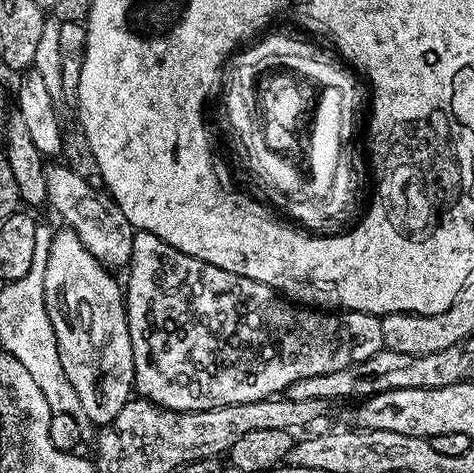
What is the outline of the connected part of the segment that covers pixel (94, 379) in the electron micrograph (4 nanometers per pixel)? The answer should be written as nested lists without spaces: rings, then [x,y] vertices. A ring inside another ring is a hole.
[[[57,229],[51,241],[50,256],[47,258],[46,276],[43,280],[43,301],[55,331],[58,351],[63,372],[67,375],[71,386],[79,395],[80,404],[93,424],[104,425],[115,421],[119,409],[127,405],[134,394],[133,346],[129,332],[129,317],[125,313],[125,297],[122,284],[110,268],[104,267],[89,252],[87,245],[79,241],[76,233],[68,229]]]

